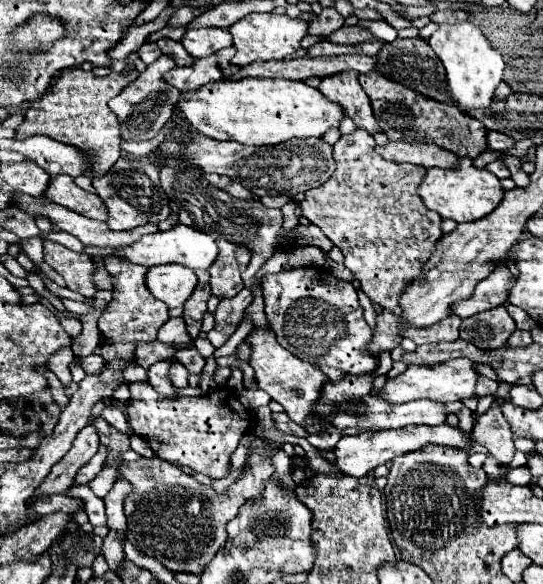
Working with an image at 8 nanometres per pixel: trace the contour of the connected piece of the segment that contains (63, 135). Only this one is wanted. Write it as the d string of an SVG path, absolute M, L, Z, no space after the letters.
M82 69L64 71L48 89L48 93L40 97L40 101L34 101L28 107L24 115L26 121L16 129L16 137L46 135L56 141L64 141L68 145L94 149L98 153L98 163L96 169L92 169L92 175L104 175L120 159L120 143L122 143L120 119L110 111L108 101L116 97L138 75L140 75L138 69L132 69L128 73L110 73L106 77L98 77Z

